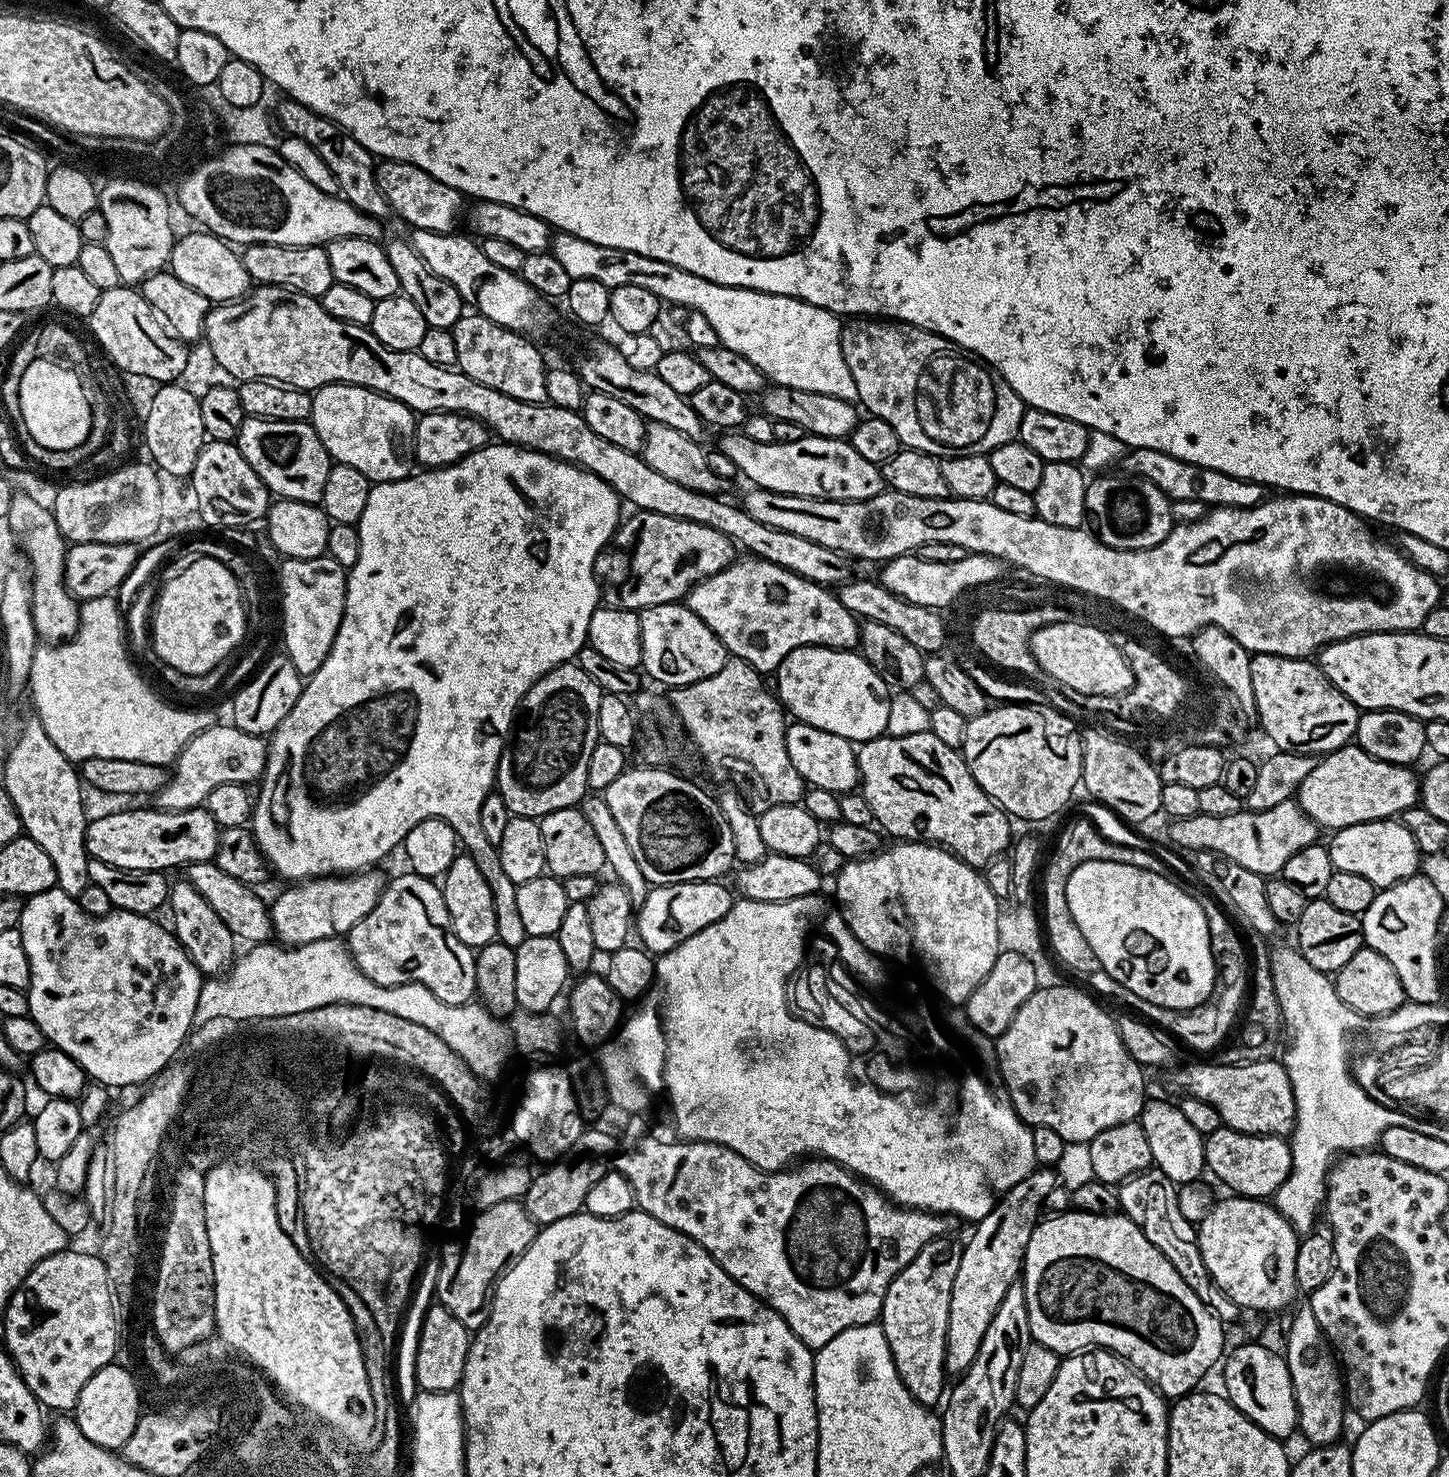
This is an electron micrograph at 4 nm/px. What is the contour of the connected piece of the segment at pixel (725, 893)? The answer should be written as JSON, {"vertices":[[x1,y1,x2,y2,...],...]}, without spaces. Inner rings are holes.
{"vertices":[[714,880,649,887,648,896,640,903,634,916,634,932,637,937,640,935,639,943,653,954,663,954,698,934,698,930,717,924,734,903,733,889,729,885,728,888,724,882]]}

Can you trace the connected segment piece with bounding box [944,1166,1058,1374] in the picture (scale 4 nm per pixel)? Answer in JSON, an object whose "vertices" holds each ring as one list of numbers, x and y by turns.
{"vertices":[[1037,1167,1026,1178,1022,1178,1022,1182,999,1197,986,1218,975,1221,973,1228,976,1229,964,1244,962,1262,958,1262,958,1274,954,1277,950,1294,945,1373,963,1374,972,1365,978,1354,978,1346,982,1346,982,1338,986,1338,986,1329,994,1318,994,1310,998,1310,1006,1290,1017,1283,1024,1267,1030,1234,1034,1234,1042,1219,1046,1194,1058,1186,1058,1180,1052,1172,1055,1171,1051,1167]]}

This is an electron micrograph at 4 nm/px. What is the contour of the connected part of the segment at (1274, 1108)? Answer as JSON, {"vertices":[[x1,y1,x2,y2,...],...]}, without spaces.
{"vertices":[[1264,1058,1249,1064,1227,1063,1176,1066,1167,1073,1164,1084,1170,1091,1180,1092,1181,1097,1193,1096,1210,1102,1218,1110,1223,1127,1255,1136,1287,1137,1296,1124,1296,1112,1294,1090,1283,1063]]}

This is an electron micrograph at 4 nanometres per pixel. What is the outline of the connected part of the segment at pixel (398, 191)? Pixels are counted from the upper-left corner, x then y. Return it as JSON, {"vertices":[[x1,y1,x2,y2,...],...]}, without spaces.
{"vertices":[[384,160,376,168,376,181,389,209,393,213,397,212,406,223,412,224,413,229,450,232,457,227,456,219,459,216,461,219,462,209,466,204,465,197,458,190,438,182,438,178,426,174,426,170,401,160]]}

